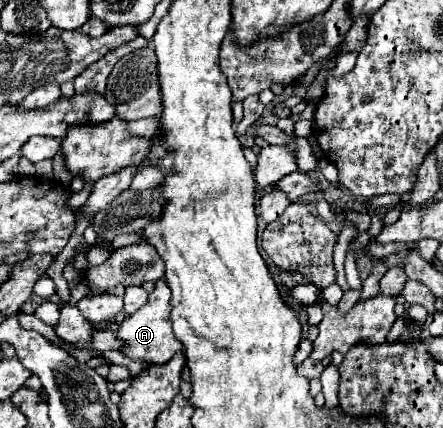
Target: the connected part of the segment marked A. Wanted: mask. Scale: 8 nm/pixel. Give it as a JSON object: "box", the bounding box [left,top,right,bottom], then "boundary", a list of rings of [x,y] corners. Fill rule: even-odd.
{"box":[116,279,182,365],"boundary":[[[164,279],[156,281],[154,291],[148,297],[148,303],[144,307],[140,307],[136,313],[128,315],[122,325],[120,331],[116,333],[122,341],[124,341],[124,353],[132,359],[146,359],[150,363],[156,365],[164,365],[168,363],[178,351],[182,351],[180,341],[176,341],[176,335],[172,333],[172,323],[170,323],[170,289],[166,285]]]}

